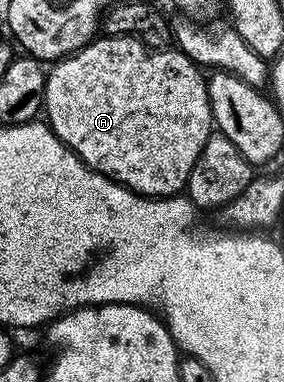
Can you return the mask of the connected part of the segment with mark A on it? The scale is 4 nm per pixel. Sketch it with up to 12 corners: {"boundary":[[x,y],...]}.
{"boundary":[[97,36],[42,114],[91,170],[171,198],[214,132],[179,48]]}

